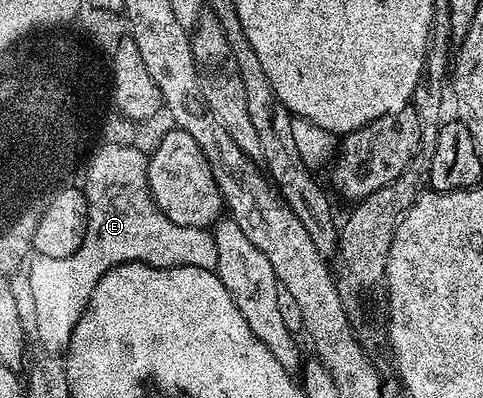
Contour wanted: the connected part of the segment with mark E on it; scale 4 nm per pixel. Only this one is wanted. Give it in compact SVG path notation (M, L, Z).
M110 146L105 150L100 151L98 157L95 157L95 161L91 164L91 171L89 174L85 175L81 180L81 189L85 200L87 201L87 227L83 233L83 239L81 244L77 248L77 252L73 252L68 256L68 258L48 258L46 261L35 260L31 263L31 269L27 271L27 276L25 279L25 285L27 285L27 290L31 293L31 306L35 309L33 313L33 319L39 324L40 334L43 334L44 347L49 350L53 356L59 356L64 353L69 344L69 340L73 336L73 328L77 324L77 320L81 316L81 312L85 308L85 304L89 304L89 296L93 296L93 288L97 288L97 284L101 280L101 276L105 276L105 272L109 272L113 268L117 268L121 264L126 262L143 262L146 266L158 266L160 265L161 258L158 258L159 250L163 254L191 254L196 250L197 253L203 254L208 253L209 243L212 241L213 234L210 229L200 228L197 226L182 226L181 224L173 224L173 220L169 220L169 216L165 216L161 211L155 206L154 202L151 200L151 195L147 192L147 187L145 185L147 177L143 175L143 158L140 158L139 154L136 154L132 150L117 150L115 146Z

